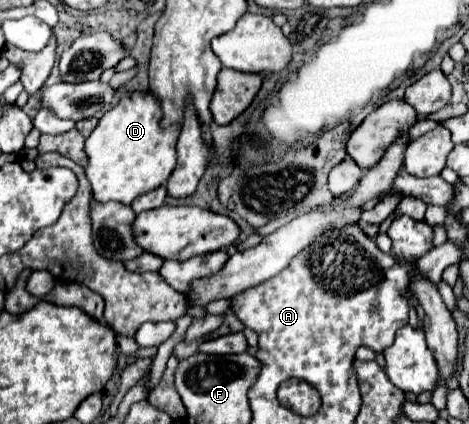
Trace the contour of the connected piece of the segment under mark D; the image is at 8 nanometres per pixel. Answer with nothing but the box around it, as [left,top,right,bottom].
[85,90,181,204]

